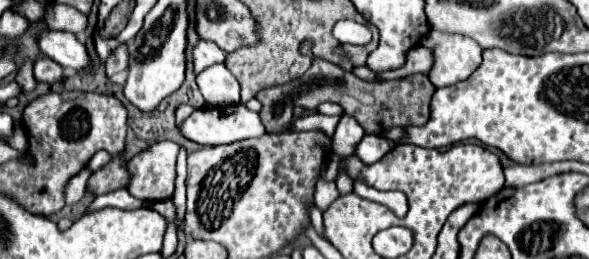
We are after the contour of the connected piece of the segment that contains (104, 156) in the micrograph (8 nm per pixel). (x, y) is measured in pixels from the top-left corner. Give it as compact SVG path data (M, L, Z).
M100 150L100 152L96 152L92 158L90 158L90 162L88 162L88 168L94 172L94 170L98 170L100 166L104 166L104 164L108 164L112 160L112 154L108 154L108 152L104 152L104 150Z

